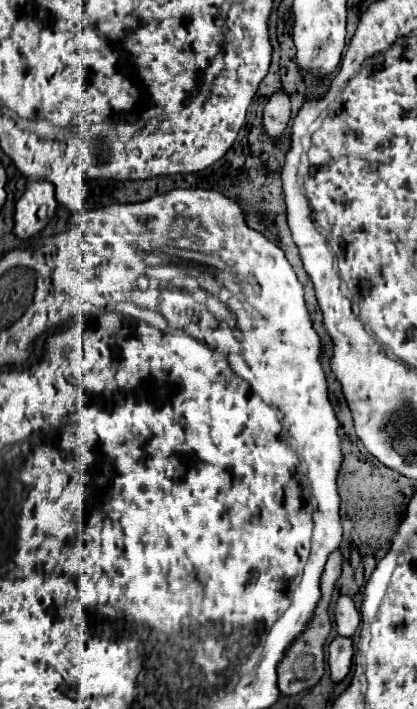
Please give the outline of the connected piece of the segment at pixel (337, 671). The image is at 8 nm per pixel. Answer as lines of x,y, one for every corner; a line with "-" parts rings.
336,636
328,648
328,664
332,672
332,680
340,682
350,672
352,664
352,640
344,636

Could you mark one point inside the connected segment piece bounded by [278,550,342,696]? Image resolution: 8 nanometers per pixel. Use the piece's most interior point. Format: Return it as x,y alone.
302,666

